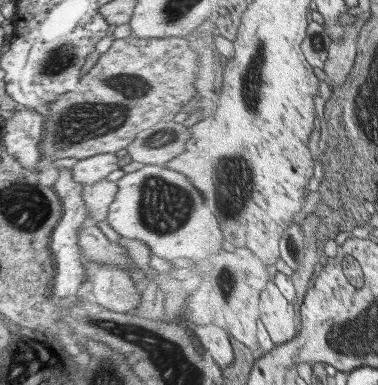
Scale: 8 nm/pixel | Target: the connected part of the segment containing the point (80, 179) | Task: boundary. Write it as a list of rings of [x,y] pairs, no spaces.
[[[115,153],[96,154],[79,159],[71,168],[72,179],[76,183],[91,184],[105,179],[112,170],[117,170]]]

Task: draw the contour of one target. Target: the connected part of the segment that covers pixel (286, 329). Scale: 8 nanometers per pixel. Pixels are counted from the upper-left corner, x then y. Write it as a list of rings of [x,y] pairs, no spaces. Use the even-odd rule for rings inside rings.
[[[271,281],[260,294],[261,320],[267,324],[277,344],[289,342],[297,336],[297,312],[295,306],[280,293]]]

